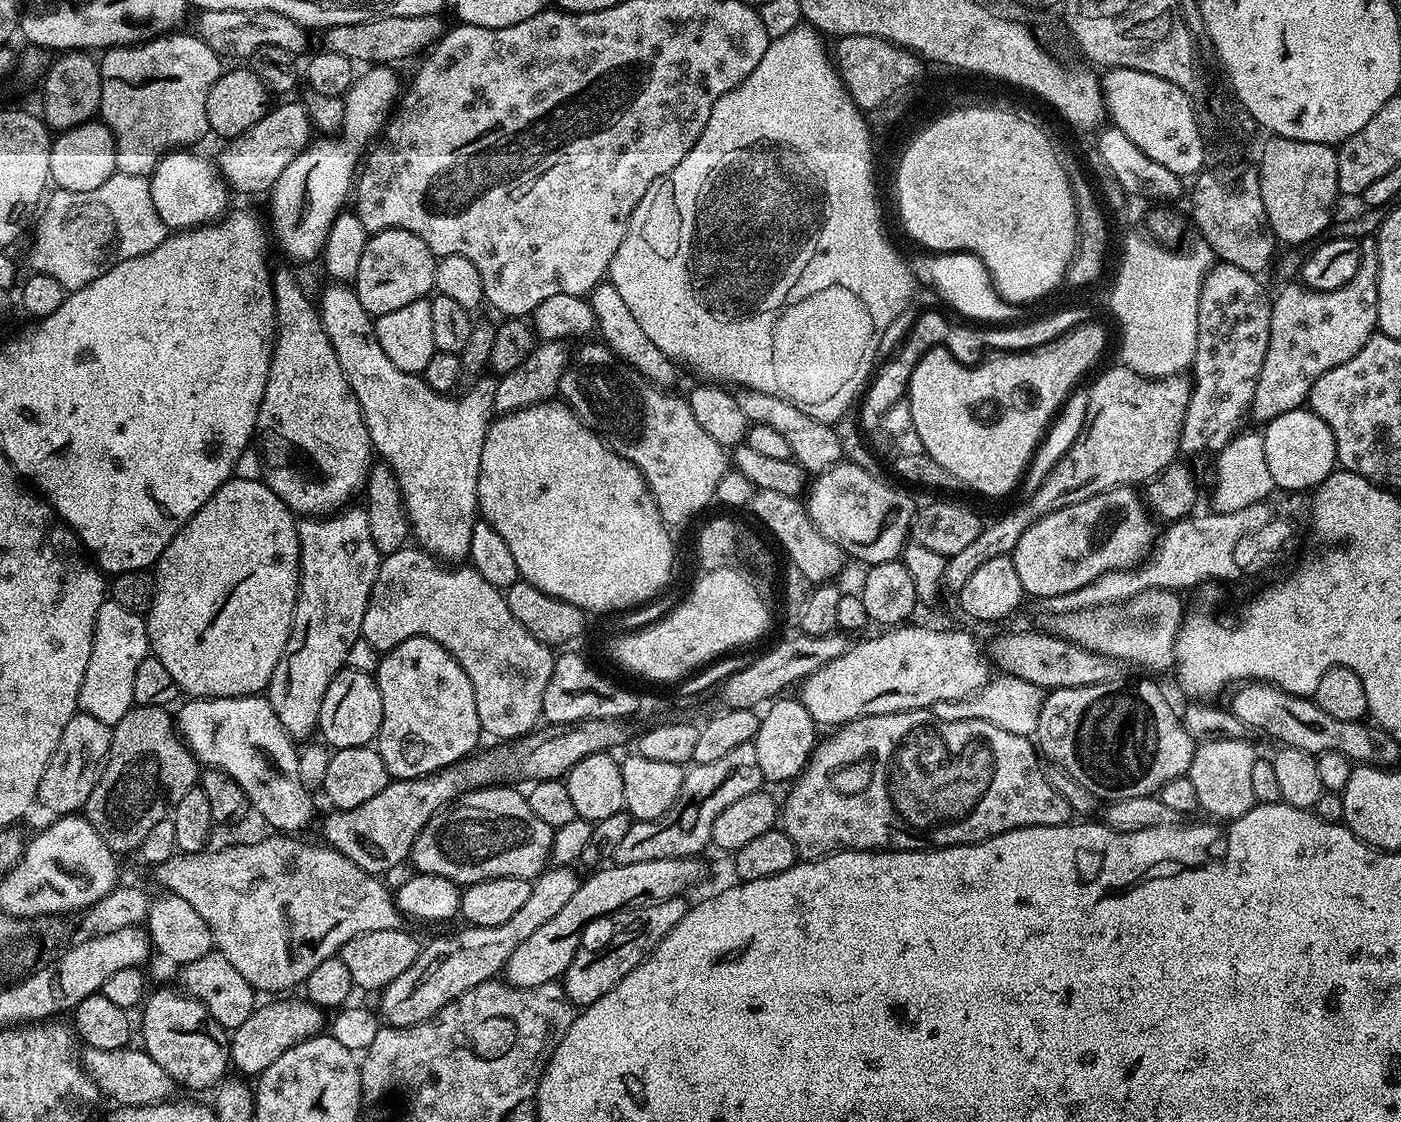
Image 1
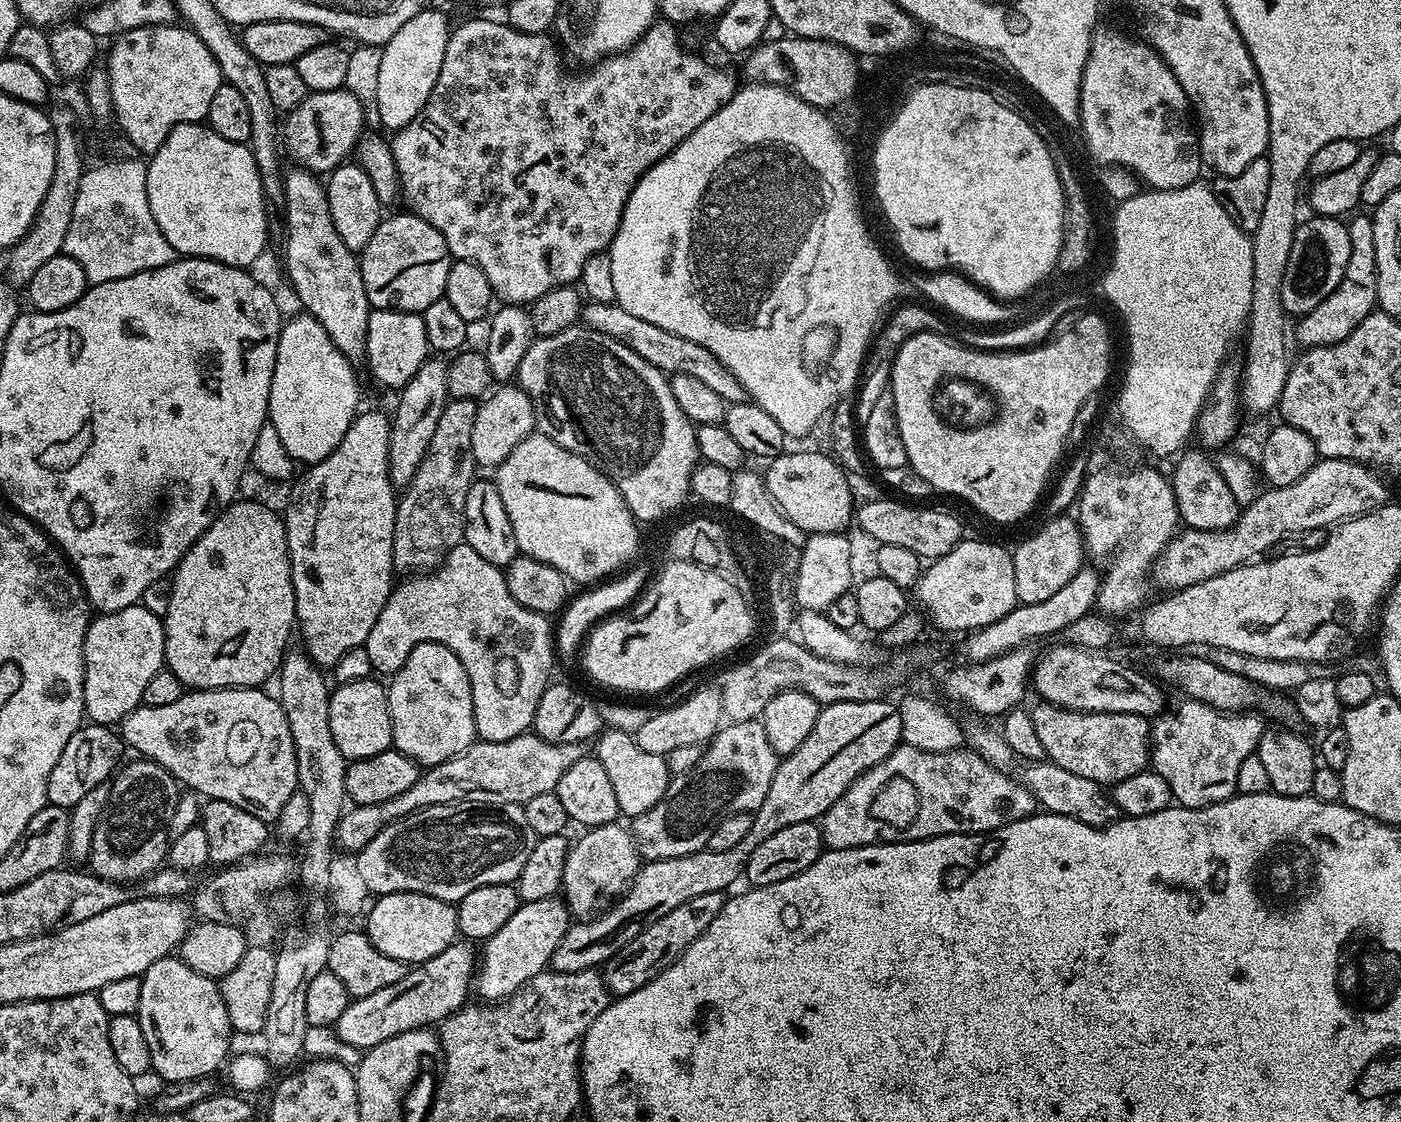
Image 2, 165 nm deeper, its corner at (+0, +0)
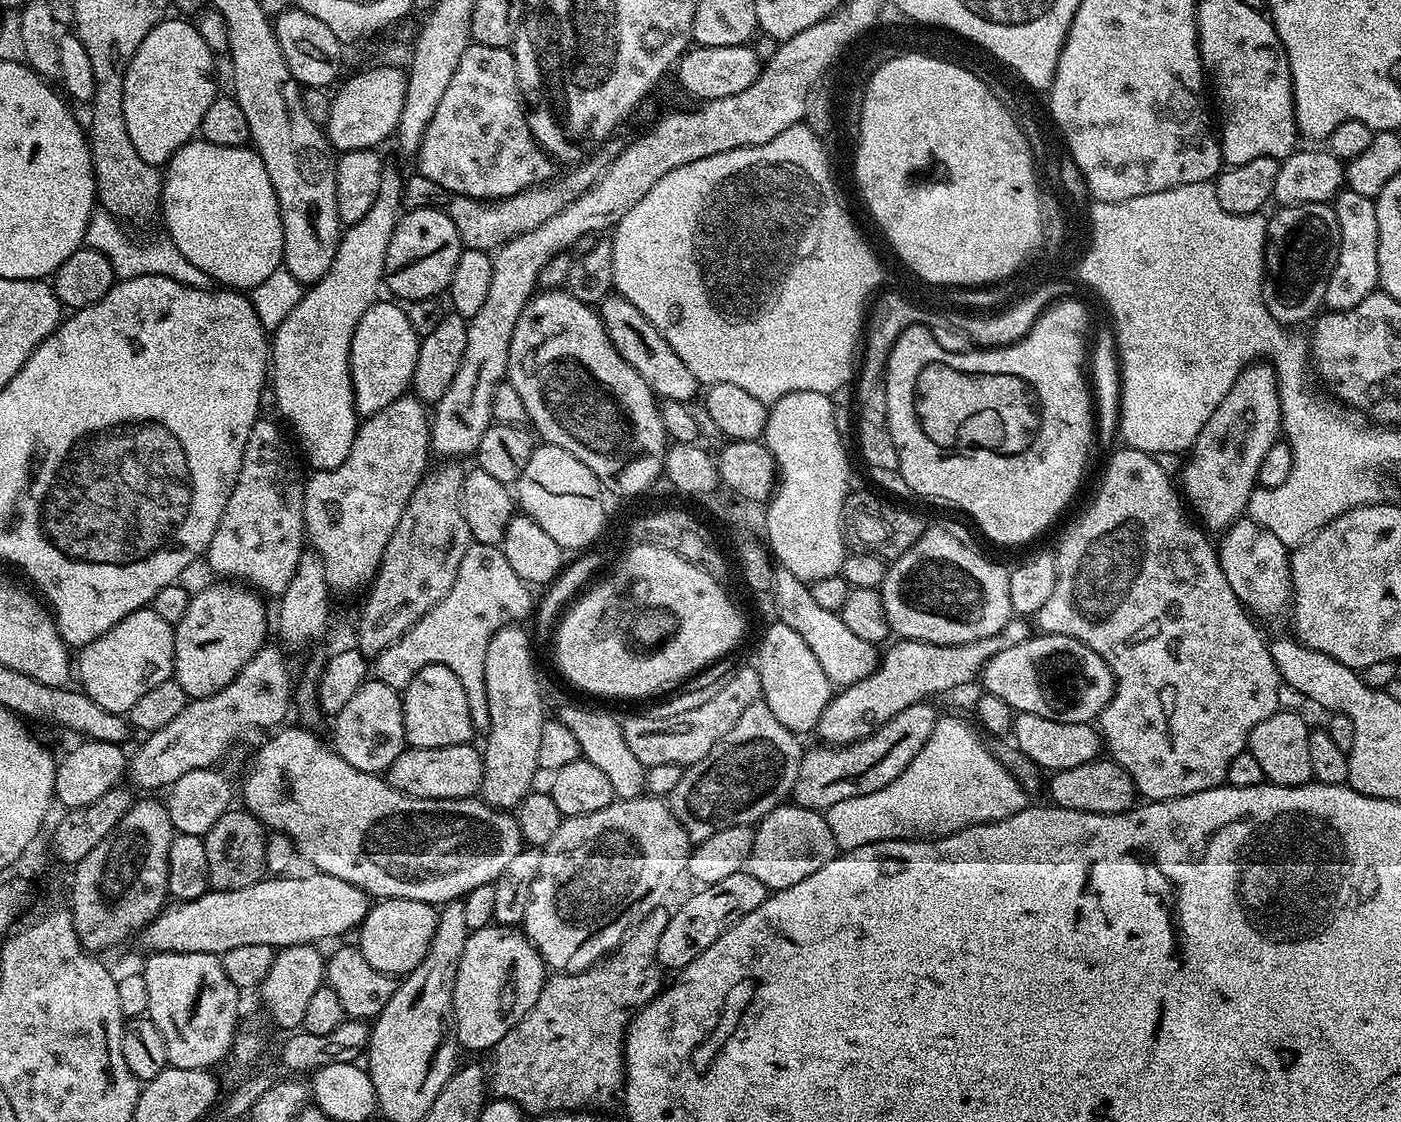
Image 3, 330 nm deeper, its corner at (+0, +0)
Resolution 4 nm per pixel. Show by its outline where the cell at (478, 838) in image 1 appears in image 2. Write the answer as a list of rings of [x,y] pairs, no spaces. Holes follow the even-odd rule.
[[[460,800],[457,804],[423,808],[392,824],[385,824],[362,851],[355,853],[354,859],[369,893],[377,897],[421,892],[439,900],[459,902],[470,894],[470,890],[478,890],[478,886],[512,884],[522,866],[526,866],[526,858],[530,858],[530,850],[534,850],[537,839],[534,830],[530,830],[530,822],[526,822],[521,805]]]

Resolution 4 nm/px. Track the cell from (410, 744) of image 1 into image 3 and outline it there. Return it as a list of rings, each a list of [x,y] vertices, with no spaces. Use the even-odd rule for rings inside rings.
[[[425,664],[422,670],[412,675],[412,681],[403,689],[404,702],[404,739],[414,748],[441,748],[442,746],[458,746],[467,744],[473,738],[472,715],[470,702],[466,702],[466,690],[462,690],[462,682],[458,682],[458,674],[450,670],[450,666],[441,664]]]

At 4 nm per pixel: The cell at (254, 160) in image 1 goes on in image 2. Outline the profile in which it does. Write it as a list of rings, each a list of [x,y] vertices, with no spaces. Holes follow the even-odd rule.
[[[347,87],[325,92],[309,91],[304,101],[283,117],[282,144],[287,155],[289,152],[299,167],[317,174],[327,174],[355,153],[357,144],[366,132],[364,108],[359,98],[348,91]]]

